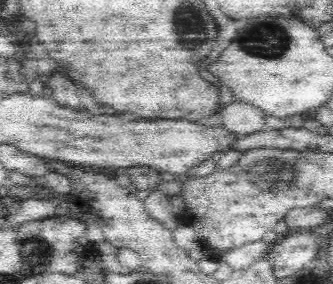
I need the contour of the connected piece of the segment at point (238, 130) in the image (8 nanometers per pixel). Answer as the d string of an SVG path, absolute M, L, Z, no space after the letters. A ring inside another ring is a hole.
M250 103L228 104L221 114L221 126L235 136L248 135L249 132L260 131L266 127L263 119L265 114L258 107L252 107Z

